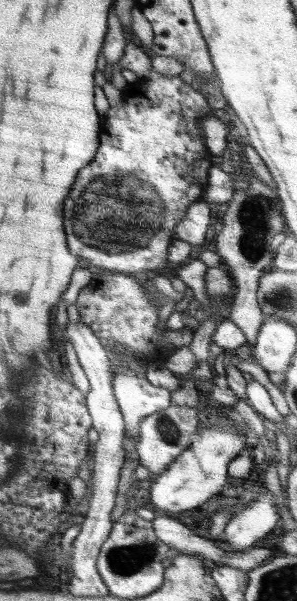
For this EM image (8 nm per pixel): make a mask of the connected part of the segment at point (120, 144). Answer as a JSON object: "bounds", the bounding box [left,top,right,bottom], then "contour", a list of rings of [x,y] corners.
{"bounds":[62,68,214,276],"contour":[[[154,68],[148,70],[148,76],[137,80],[138,83],[134,87],[124,86],[122,91],[122,102],[118,106],[112,106],[106,111],[106,119],[100,123],[100,147],[94,155],[94,159],[78,171],[74,187],[68,195],[68,199],[64,201],[64,209],[62,209],[62,217],[64,217],[64,227],[66,227],[66,237],[68,237],[68,249],[75,256],[87,259],[92,265],[101,268],[102,271],[110,270],[123,274],[133,274],[135,276],[149,276],[159,272],[168,265],[168,247],[174,239],[174,231],[176,225],[182,221],[188,212],[188,207],[194,202],[199,202],[205,195],[206,186],[209,181],[209,170],[211,167],[212,156],[209,153],[204,138],[204,130],[202,130],[202,119],[214,115],[212,108],[208,104],[207,94],[195,83],[186,84],[180,76],[166,76],[156,72]]]}

